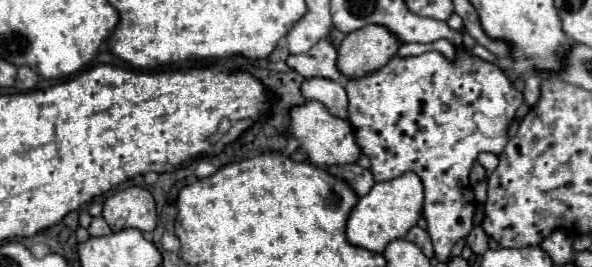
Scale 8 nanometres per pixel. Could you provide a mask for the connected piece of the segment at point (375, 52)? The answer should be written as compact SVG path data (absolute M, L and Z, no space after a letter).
M367 24L345 36L339 44L337 68L347 78L361 78L371 70L385 66L401 46L401 40L385 26Z

